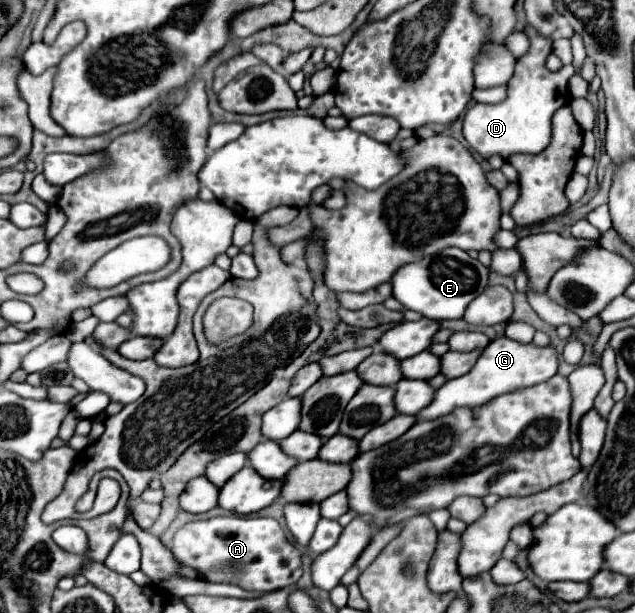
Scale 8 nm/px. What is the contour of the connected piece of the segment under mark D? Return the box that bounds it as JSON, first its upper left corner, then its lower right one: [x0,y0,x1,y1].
[463,28,571,160]

